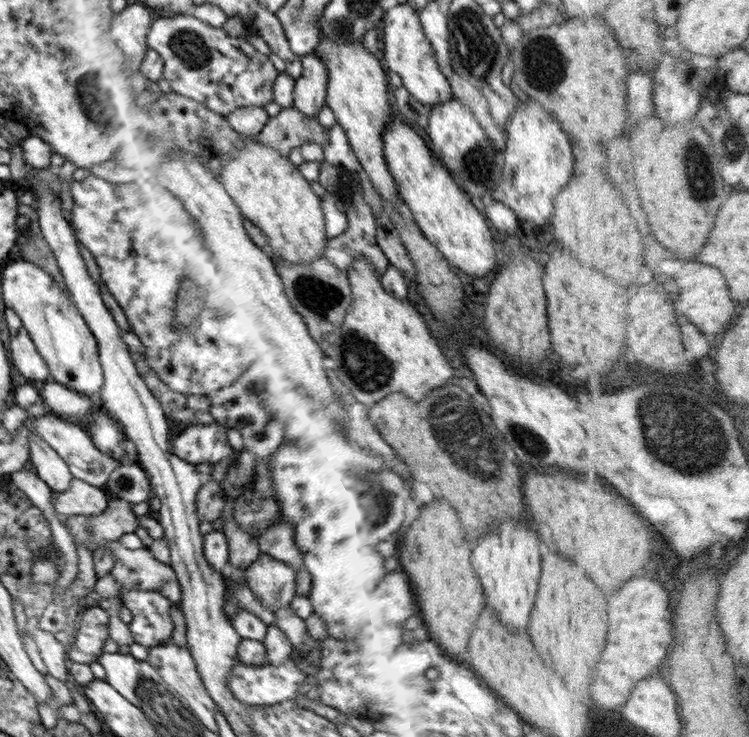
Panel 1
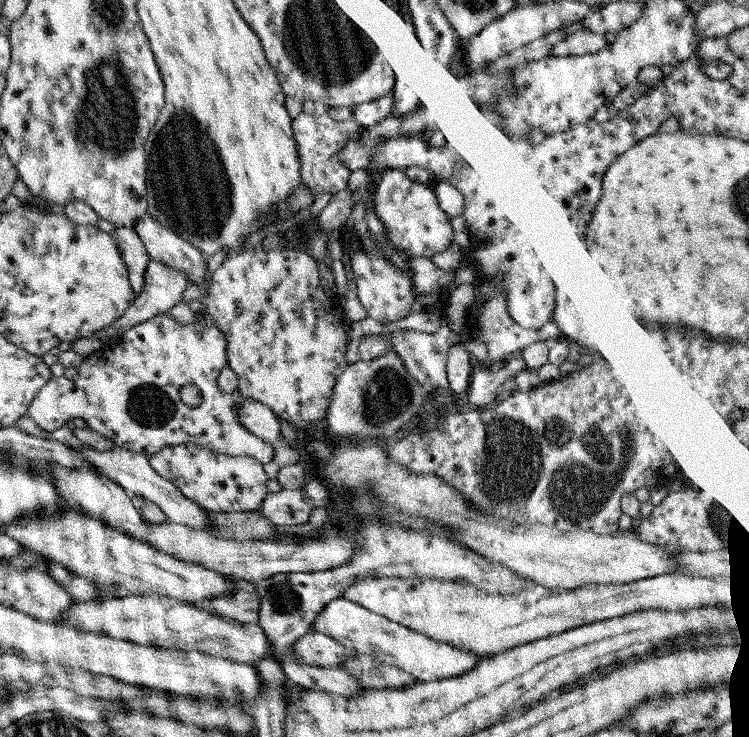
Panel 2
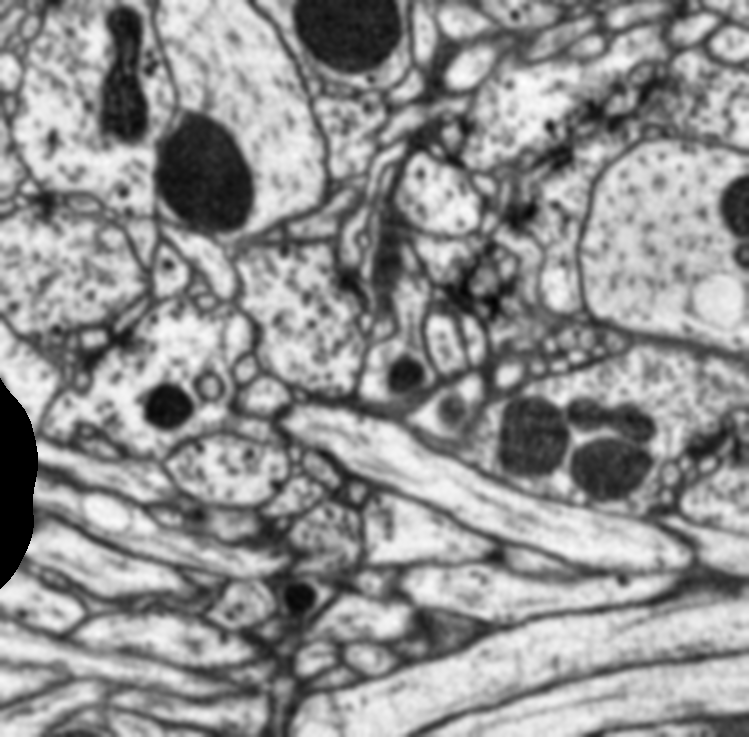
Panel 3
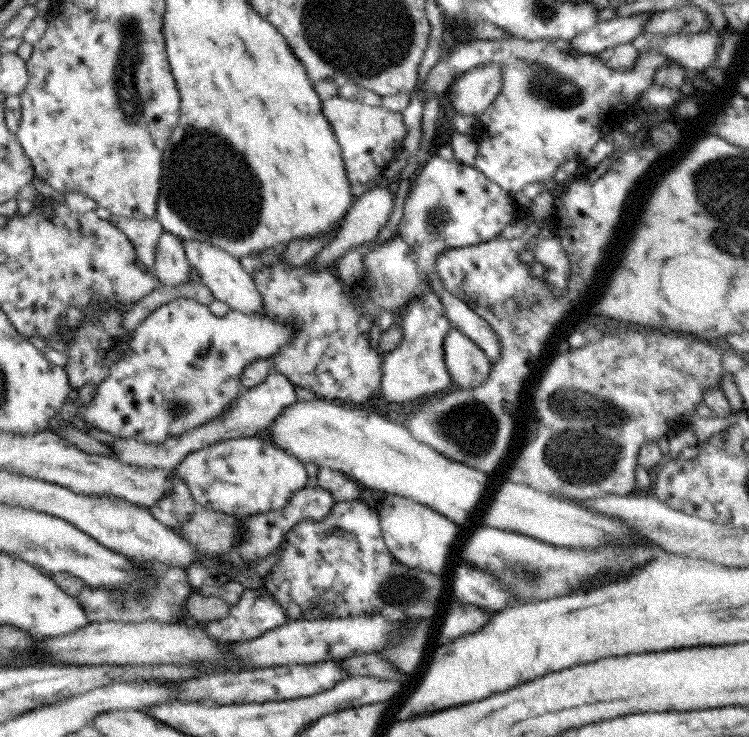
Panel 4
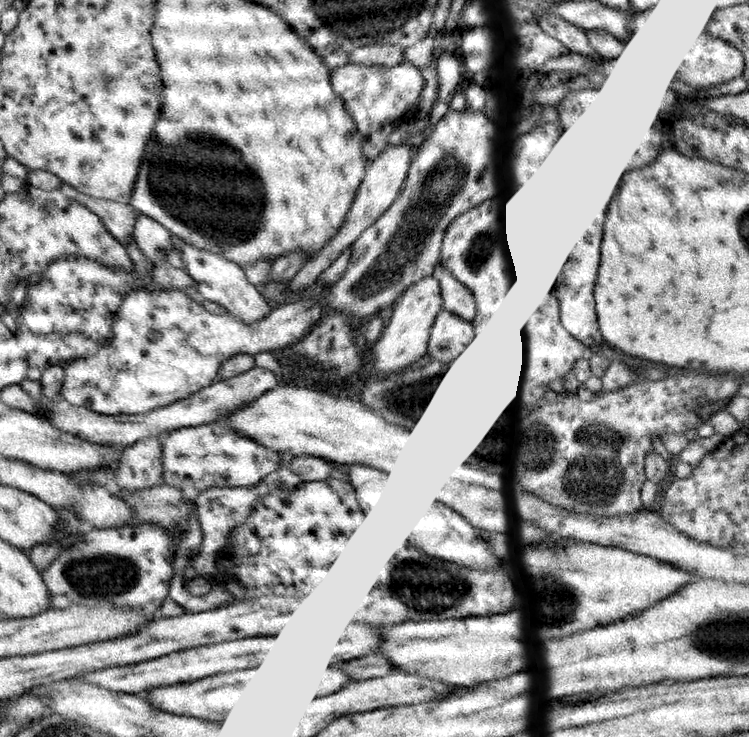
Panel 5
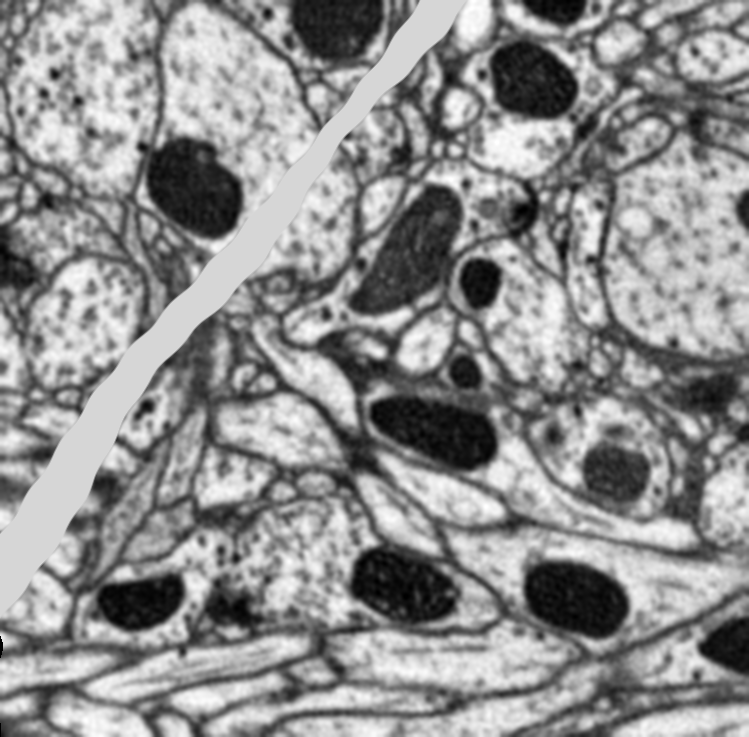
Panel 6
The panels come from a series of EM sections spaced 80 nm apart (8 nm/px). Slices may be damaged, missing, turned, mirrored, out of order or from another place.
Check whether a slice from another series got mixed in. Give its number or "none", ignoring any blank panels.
1

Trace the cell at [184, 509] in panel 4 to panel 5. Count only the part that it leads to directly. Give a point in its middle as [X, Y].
[140, 468]

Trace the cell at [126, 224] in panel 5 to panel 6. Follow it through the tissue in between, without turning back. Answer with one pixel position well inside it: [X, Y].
[112, 213]

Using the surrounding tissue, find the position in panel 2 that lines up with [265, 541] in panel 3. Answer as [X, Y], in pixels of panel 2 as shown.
[245, 543]

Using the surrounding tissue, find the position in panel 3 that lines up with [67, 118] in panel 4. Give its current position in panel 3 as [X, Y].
[64, 117]

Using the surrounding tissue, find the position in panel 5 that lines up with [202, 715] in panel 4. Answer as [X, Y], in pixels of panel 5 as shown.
[175, 687]

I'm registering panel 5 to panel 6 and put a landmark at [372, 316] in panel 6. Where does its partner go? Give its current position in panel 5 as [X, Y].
[369, 302]

